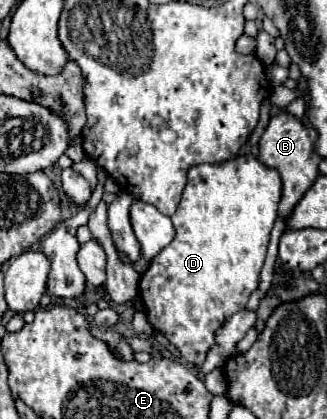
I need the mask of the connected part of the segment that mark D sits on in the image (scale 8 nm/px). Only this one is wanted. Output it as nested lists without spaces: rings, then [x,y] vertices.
[[[237,156],[233,160],[225,160],[221,164],[195,164],[189,168],[187,172],[187,186],[183,190],[183,198],[179,202],[179,208],[177,212],[171,216],[171,222],[175,226],[175,242],[167,244],[147,266],[147,270],[141,274],[141,282],[139,282],[139,296],[145,304],[145,310],[147,310],[147,318],[149,322],[153,324],[153,328],[157,332],[161,332],[171,344],[175,344],[181,352],[181,356],[191,362],[191,364],[197,364],[201,366],[205,356],[207,356],[207,350],[215,344],[215,330],[235,312],[243,310],[245,304],[247,304],[247,298],[253,290],[257,290],[259,286],[259,274],[261,274],[261,268],[263,268],[263,262],[265,262],[265,254],[267,254],[267,244],[269,244],[269,234],[271,234],[271,228],[277,220],[277,208],[279,208],[279,200],[281,200],[281,176],[275,168],[269,168],[265,164],[261,164],[257,158],[253,156]]]

